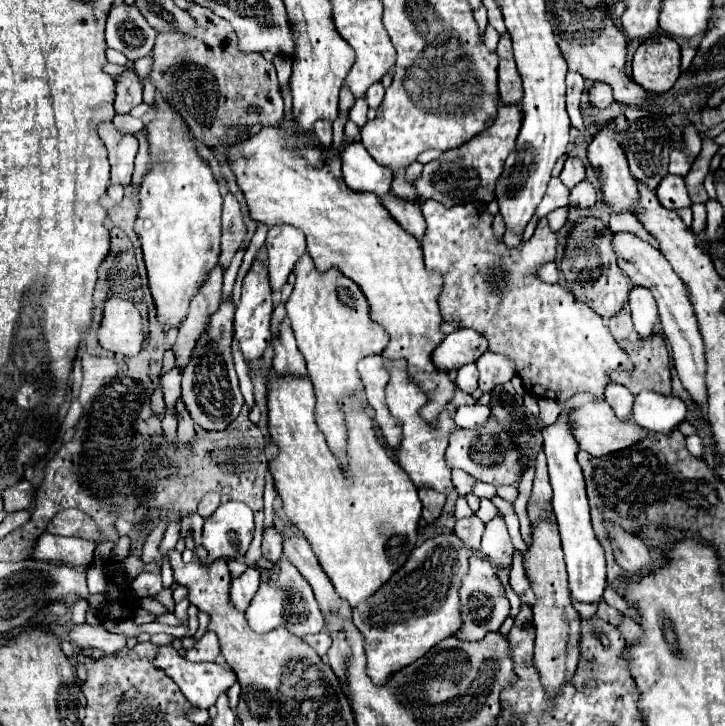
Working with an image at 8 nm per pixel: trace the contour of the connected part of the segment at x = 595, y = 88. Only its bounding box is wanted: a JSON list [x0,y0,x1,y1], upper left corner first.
[590,83,612,109]

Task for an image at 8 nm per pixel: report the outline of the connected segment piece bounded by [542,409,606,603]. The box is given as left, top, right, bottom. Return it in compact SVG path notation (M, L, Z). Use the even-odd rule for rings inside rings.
M564 409L554 425L548 425L542 429L544 435L544 453L548 459L548 473L550 473L550 485L554 489L552 497L552 509L558 519L558 529L562 537L562 549L566 557L568 567L568 585L574 599L582 603L598 603L602 601L602 593L606 589L606 561L604 561L604 549L598 543L592 525L590 525L590 511L588 511L588 499L586 499L586 487L582 469L576 461L578 443L574 435L570 433L570 423L566 419L568 409Z

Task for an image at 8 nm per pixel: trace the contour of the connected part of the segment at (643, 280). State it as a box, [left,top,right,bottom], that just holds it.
[614,233,708,413]

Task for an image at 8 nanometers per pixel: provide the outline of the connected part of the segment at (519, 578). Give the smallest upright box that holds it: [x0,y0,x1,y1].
[509,550,536,606]

